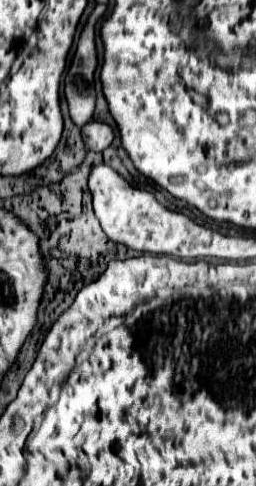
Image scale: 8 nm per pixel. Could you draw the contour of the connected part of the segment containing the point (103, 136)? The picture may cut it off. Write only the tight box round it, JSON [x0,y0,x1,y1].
[80,121,114,151]

